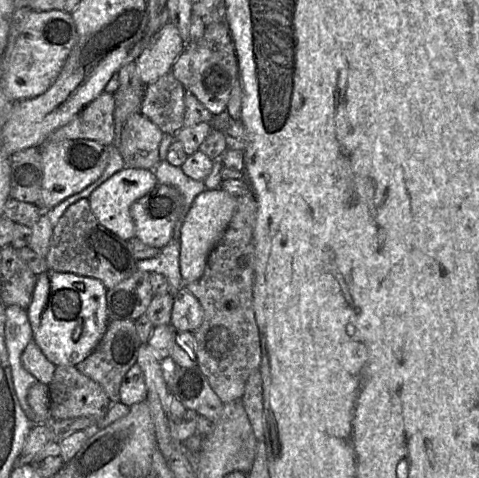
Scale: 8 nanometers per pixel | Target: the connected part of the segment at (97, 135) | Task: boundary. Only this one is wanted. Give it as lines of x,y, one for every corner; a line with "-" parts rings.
101,92
68,124
58,128
46,143
89,139
104,146
114,143
114,96

